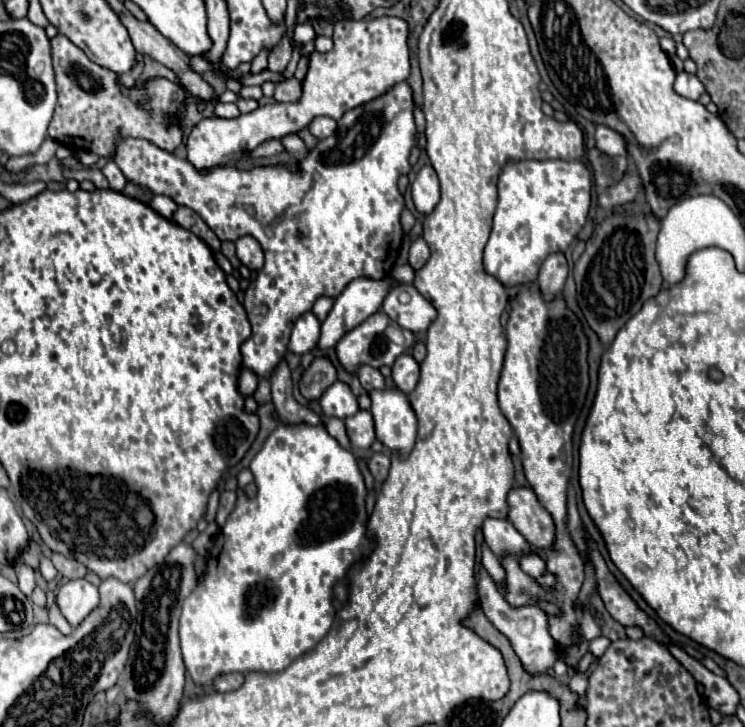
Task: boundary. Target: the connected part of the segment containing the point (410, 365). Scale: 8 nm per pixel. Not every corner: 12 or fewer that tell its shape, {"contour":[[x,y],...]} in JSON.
{"contour":[[401,354],[391,366],[393,382],[409,394],[419,382],[419,364]]}

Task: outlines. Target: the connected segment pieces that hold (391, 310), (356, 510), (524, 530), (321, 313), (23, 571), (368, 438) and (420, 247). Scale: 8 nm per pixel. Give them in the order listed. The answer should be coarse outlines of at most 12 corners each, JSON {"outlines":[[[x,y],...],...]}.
{"outlines":[[[397,284],[381,310],[411,332],[425,332],[437,310],[413,284]],[[281,422],[183,602],[185,670],[279,672],[367,560],[367,488]],[[535,492],[509,494],[509,520],[535,548],[555,544],[555,524]],[[323,296],[315,302],[311,312],[319,322],[327,318],[333,298]],[[15,562],[19,588],[25,596],[31,596],[35,588],[35,574],[29,566]],[[367,410],[345,420],[353,448],[369,450],[375,442]],[[419,236],[409,250],[409,264],[419,270],[429,260],[429,246]]]}

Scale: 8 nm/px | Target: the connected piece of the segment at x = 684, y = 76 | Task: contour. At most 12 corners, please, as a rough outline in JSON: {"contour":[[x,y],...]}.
{"contour":[[677,74],[674,90],[699,100],[705,88],[695,74]]}

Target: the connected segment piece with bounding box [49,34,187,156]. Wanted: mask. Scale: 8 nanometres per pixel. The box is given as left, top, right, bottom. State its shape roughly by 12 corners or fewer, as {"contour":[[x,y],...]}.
{"contour":[[67,36],[51,38],[59,92],[49,136],[111,156],[125,136],[167,152],[187,98],[159,78],[127,90]]}

